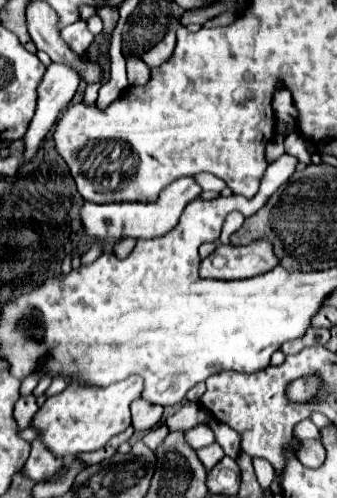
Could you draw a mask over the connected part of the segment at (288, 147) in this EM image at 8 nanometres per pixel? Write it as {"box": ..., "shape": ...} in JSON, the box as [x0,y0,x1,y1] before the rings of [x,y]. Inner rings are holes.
{"box":[284,135,311,164],"shape":[[[289,135],[284,139],[285,153],[295,155],[300,162],[311,164],[311,154],[305,149],[305,141],[301,135]]]}

